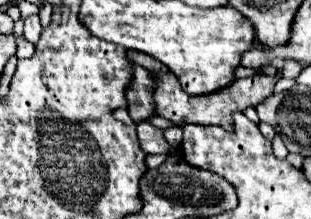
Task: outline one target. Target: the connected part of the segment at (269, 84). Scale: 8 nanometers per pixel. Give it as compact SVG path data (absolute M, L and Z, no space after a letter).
M168 72L168 74L160 74L160 80L154 78L156 90L154 90L154 100L156 100L156 112L162 118L172 120L174 124L182 126L182 124L214 124L214 126L222 126L224 130L234 130L234 120L232 114L234 112L244 112L250 106L258 106L262 100L266 100L266 96L270 96L274 92L276 86L276 78L274 76L250 76L250 78L240 78L236 80L230 88L224 88L220 92L214 92L210 96L188 96L182 86L178 84L178 78Z

